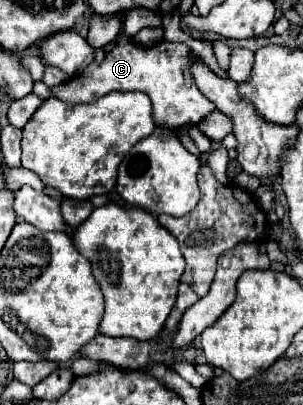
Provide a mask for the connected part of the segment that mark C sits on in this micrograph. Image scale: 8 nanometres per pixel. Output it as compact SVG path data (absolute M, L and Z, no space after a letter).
M118 34L112 42L96 52L96 60L88 70L50 90L52 96L60 98L66 104L94 102L114 90L138 90L150 96L156 126L170 130L176 130L180 126L196 126L208 112L212 112L214 104L200 94L196 82L188 72L188 64L194 58L196 54L192 54L190 48L184 44L172 44L162 40L158 46L140 48L130 36Z

